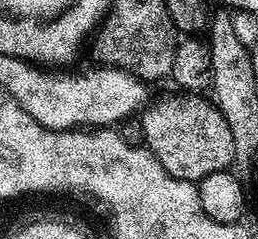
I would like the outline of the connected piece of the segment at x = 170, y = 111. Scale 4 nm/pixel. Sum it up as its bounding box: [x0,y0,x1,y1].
[140,97,236,183]

